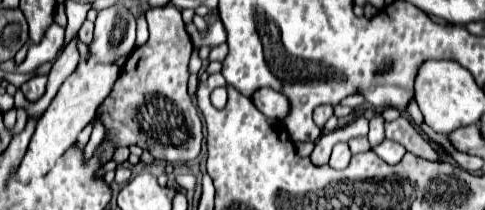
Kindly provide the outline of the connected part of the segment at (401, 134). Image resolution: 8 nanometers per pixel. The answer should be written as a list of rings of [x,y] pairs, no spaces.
[[[400,115],[396,121],[384,123],[384,135],[386,135],[386,139],[404,145],[406,151],[410,151],[410,153],[414,153],[414,155],[418,155],[418,157],[434,159],[434,161],[440,159],[438,151],[428,143],[428,139],[424,139],[424,137],[412,127],[412,123],[410,123],[404,115]]]

